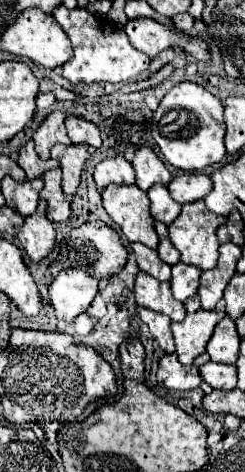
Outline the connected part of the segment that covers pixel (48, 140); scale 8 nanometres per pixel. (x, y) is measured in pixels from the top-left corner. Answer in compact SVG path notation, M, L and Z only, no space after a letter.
M54 111L36 129L32 139L36 143L36 151L42 159L50 159L50 149L56 143L70 143L70 137L64 127L64 117L66 117L64 111Z

